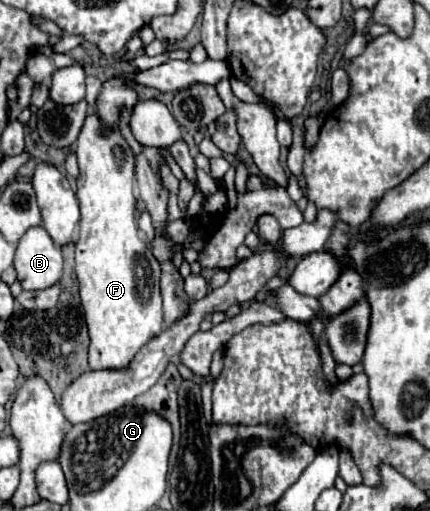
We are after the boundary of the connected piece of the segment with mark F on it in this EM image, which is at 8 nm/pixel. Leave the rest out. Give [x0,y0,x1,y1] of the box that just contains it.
[75,113,163,369]

